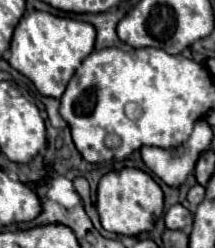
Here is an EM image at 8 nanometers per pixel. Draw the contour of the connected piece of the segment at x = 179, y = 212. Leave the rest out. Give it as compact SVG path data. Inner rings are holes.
M174 204L166 216L166 228L170 230L188 230L192 226L192 212L188 208L184 208L182 204Z

